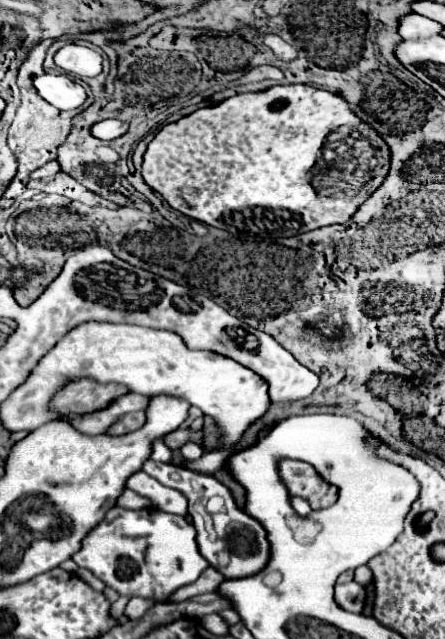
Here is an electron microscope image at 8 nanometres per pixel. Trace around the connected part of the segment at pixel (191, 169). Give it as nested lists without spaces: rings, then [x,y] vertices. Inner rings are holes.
[[[295,84],[295,86],[273,86],[265,92],[247,92],[247,94],[237,94],[231,98],[225,98],[223,102],[215,104],[215,106],[207,106],[207,108],[199,108],[193,114],[167,124],[165,128],[161,128],[157,132],[157,136],[149,142],[145,158],[143,158],[143,180],[145,184],[159,192],[165,202],[179,210],[181,214],[195,218],[203,224],[215,226],[215,228],[223,228],[227,232],[255,232],[261,236],[293,236],[293,234],[303,234],[321,226],[331,226],[331,224],[341,224],[347,222],[355,210],[365,202],[365,198],[369,196],[361,186],[365,186],[365,174],[369,168],[369,158],[375,156],[375,152],[383,152],[383,148],[387,148],[383,144],[383,140],[375,134],[375,130],[361,122],[351,110],[349,104],[333,92],[327,90],[319,90],[313,86],[303,86],[303,84]]]

